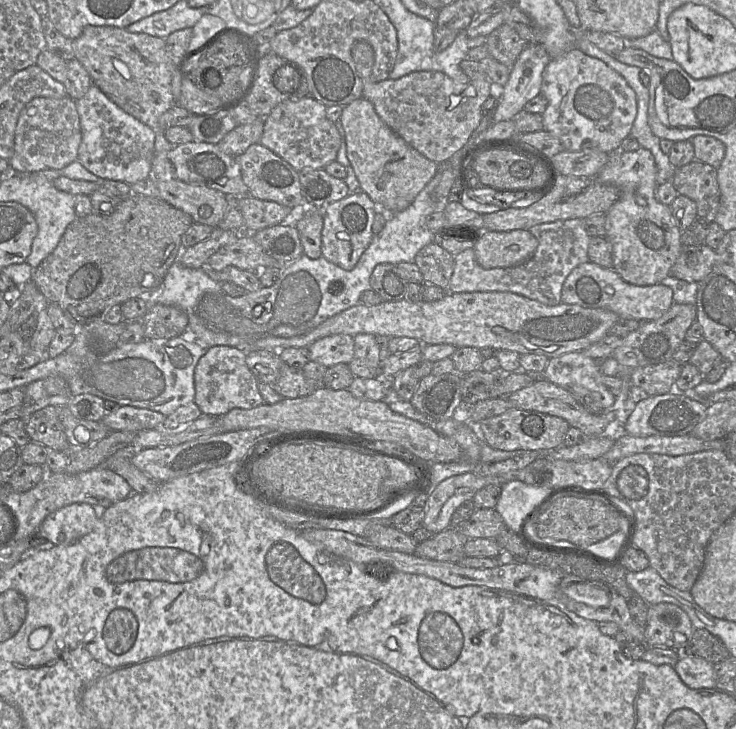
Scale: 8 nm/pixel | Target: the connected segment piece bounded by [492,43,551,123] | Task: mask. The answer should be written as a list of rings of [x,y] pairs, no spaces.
[[[527,43],[520,53],[516,63],[510,70],[507,83],[503,86],[502,94],[496,102],[492,113],[493,123],[510,120],[523,110],[525,104],[540,93],[543,71],[550,56],[540,43]]]

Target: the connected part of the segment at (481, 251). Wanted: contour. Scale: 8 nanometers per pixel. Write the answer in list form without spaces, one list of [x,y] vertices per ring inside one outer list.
[[[483,230],[473,249],[476,260],[485,269],[506,268],[529,259],[538,246],[538,240],[528,230]]]

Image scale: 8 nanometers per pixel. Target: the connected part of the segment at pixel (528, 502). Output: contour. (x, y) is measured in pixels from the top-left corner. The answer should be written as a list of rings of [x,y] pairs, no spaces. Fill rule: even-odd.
[[[511,481],[501,487],[501,496],[495,510],[503,518],[507,530],[516,534],[525,517],[542,500],[550,488],[536,487],[522,481]]]

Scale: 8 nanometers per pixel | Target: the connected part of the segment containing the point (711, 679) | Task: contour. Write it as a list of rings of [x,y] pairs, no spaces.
[[[681,654],[673,668],[681,681],[691,689],[712,688],[717,685],[713,664],[701,657]]]

